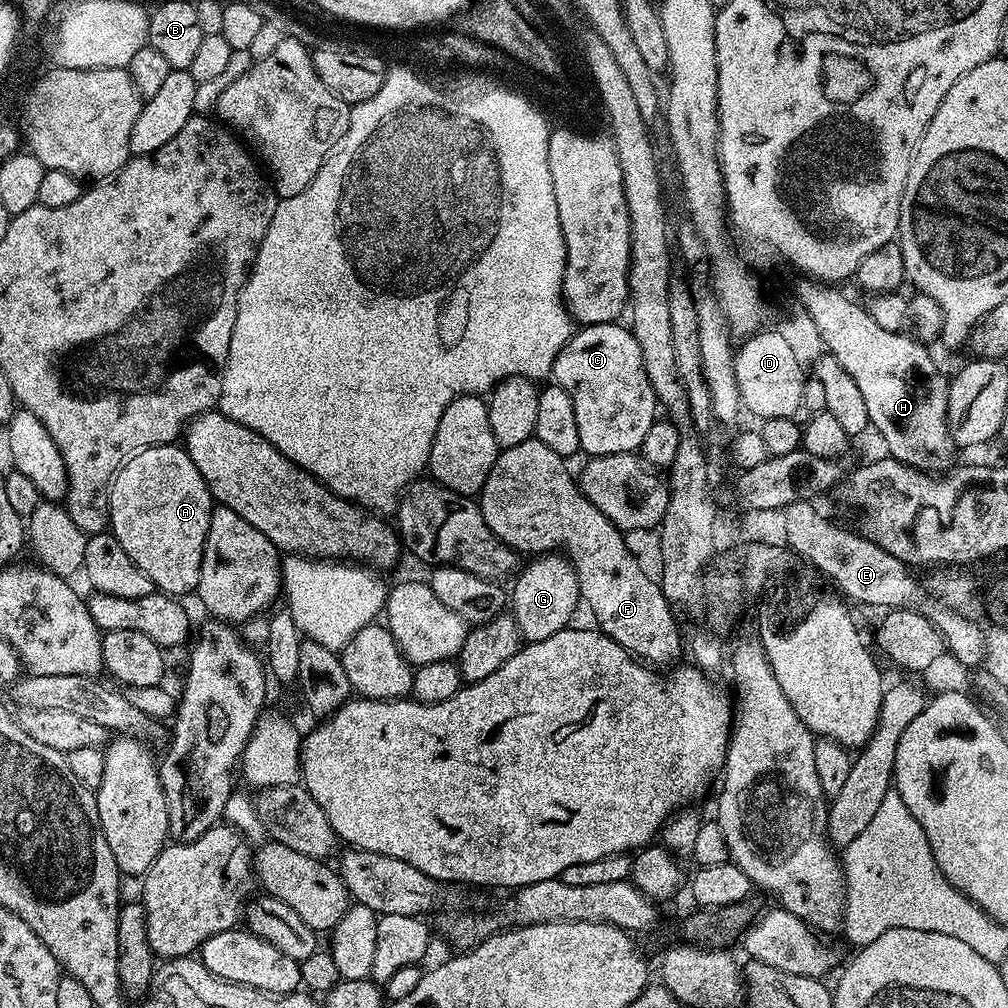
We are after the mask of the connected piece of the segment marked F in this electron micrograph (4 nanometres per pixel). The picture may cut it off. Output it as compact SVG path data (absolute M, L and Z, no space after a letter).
M533 438L526 442L518 442L518 446L510 446L503 449L497 455L494 466L490 470L490 474L486 478L484 487L480 489L478 493L478 503L480 505L480 513L482 518L486 518L486 526L490 526L490 530L494 530L494 534L502 541L506 542L506 546L510 546L516 553L524 554L524 552L532 552L530 554L543 554L543 553L555 553L557 550L562 550L563 555L568 557L576 568L577 578L580 581L580 594L583 603L588 603L588 608L592 611L592 616L595 627L599 631L604 632L610 638L614 638L614 642L618 642L623 646L625 650L631 652L638 660L647 662L652 666L672 666L677 663L676 660L680 656L680 628L676 625L676 616L674 613L673 605L669 604L668 599L665 598L664 592L660 589L659 583L655 579L651 580L648 577L648 572L642 565L636 561L634 553L628 549L628 544L624 541L625 533L621 529L617 528L614 521L610 518L606 518L606 514L602 514L602 510L598 510L598 506L594 506L585 498L583 492L580 491L579 483L568 473L565 457L559 456L550 450L549 446L546 446L538 440Z

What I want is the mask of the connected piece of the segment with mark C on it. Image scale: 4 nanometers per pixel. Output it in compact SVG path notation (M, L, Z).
M623 323L585 324L573 331L572 337L562 346L558 358L554 358L551 379L560 385L566 394L570 394L570 402L574 402L574 418L578 421L579 451L585 457L611 456L623 457L624 452L635 453L646 438L646 430L658 419L658 401L650 386L650 378L646 378L646 366L642 362L642 350L634 338L631 327Z

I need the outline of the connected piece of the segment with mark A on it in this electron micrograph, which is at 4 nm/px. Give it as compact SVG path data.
M179 443L136 452L113 476L108 490L111 535L122 542L122 550L134 558L153 585L173 598L184 598L196 587L213 507L198 466Z

